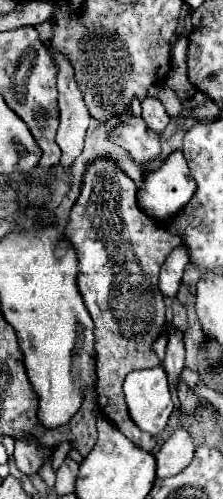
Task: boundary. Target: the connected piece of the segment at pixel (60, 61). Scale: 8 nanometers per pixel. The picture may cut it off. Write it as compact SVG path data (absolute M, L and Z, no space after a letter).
M51 46L49 52L51 60L55 60L57 66L57 92L59 92L57 144L63 150L61 164L71 166L75 158L83 152L85 130L89 126L91 116L85 108L79 86L75 84L75 72L71 68L71 62L65 56L61 56L61 52L55 52Z

